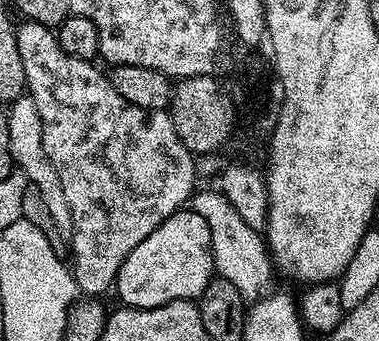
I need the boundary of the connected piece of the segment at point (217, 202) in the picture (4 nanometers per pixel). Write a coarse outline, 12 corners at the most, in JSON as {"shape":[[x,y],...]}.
{"shape":[[219,189],[190,207],[210,225],[215,274],[246,297],[274,276],[265,236]]}

